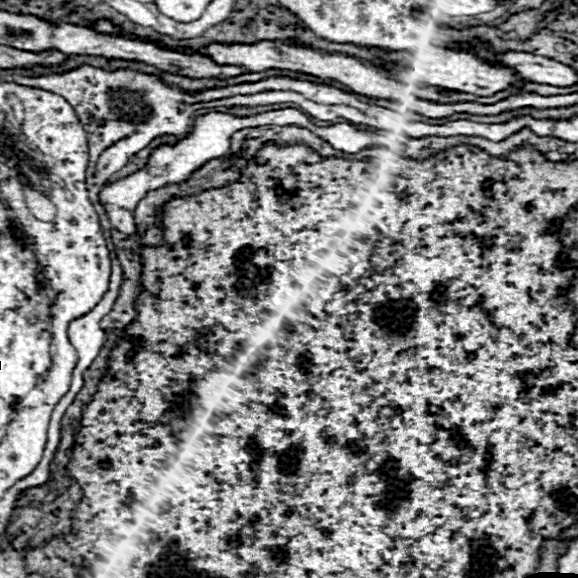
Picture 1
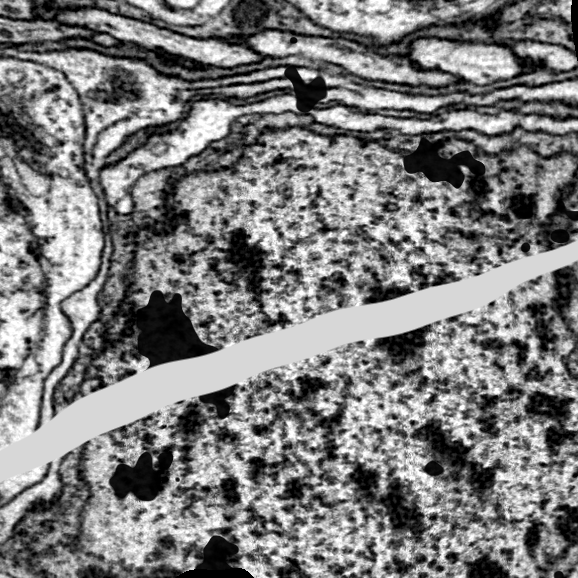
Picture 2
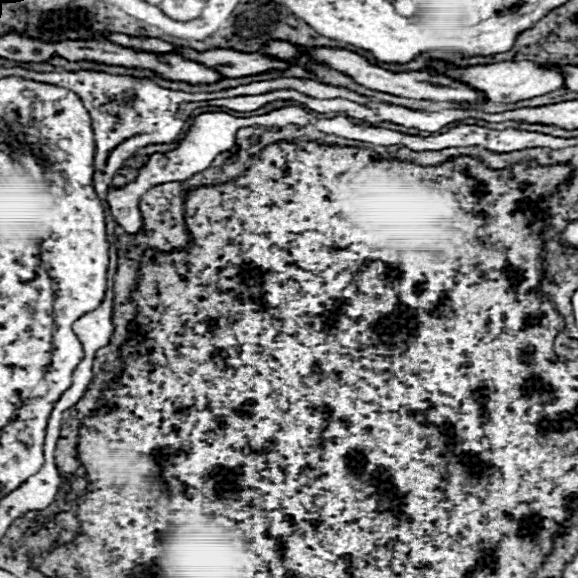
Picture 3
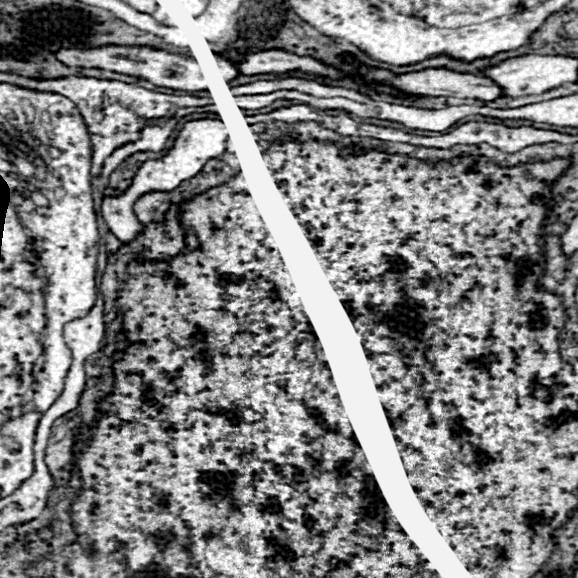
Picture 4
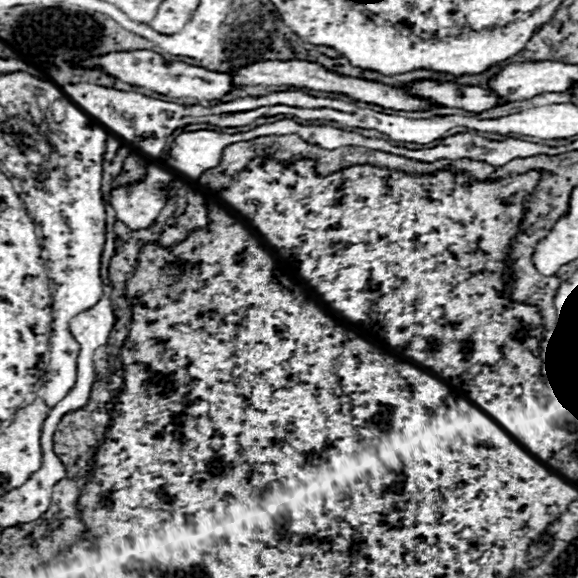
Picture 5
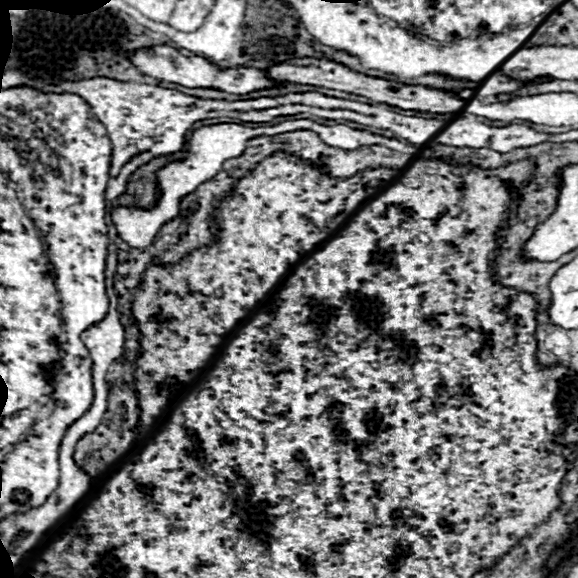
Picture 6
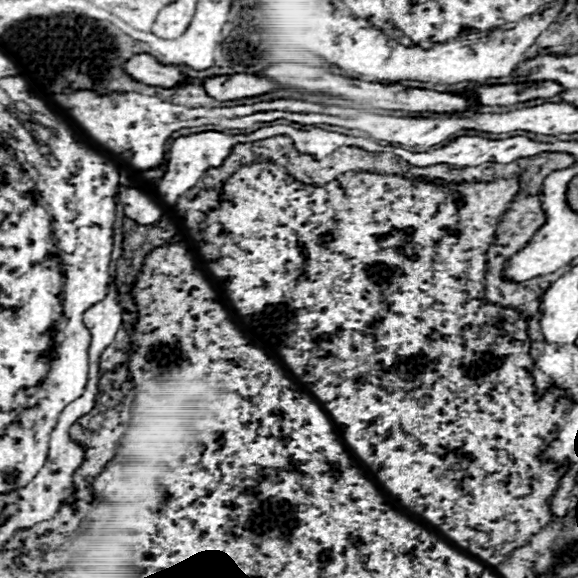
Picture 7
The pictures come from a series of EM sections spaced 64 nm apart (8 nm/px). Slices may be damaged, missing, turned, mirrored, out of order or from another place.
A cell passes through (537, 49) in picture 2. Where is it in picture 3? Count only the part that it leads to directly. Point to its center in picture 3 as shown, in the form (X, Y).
(577, 80)

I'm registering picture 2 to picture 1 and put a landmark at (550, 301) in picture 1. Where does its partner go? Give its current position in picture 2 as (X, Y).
(554, 322)

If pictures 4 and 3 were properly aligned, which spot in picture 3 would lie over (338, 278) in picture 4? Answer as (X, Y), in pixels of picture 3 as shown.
(326, 285)

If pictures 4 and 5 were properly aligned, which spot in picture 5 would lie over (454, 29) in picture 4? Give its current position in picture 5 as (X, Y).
(442, 37)

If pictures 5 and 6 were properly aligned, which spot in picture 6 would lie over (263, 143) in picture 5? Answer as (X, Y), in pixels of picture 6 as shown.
(285, 138)

